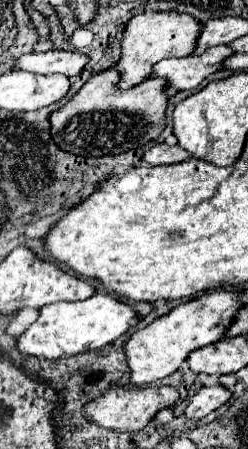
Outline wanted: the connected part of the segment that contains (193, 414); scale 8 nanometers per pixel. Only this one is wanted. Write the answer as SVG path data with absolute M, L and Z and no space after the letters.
M220 384L208 386L208 388L200 388L194 398L190 400L190 404L184 410L184 418L186 420L200 420L204 416L208 416L212 410L220 408L228 398L230 398L230 390L226 390Z

